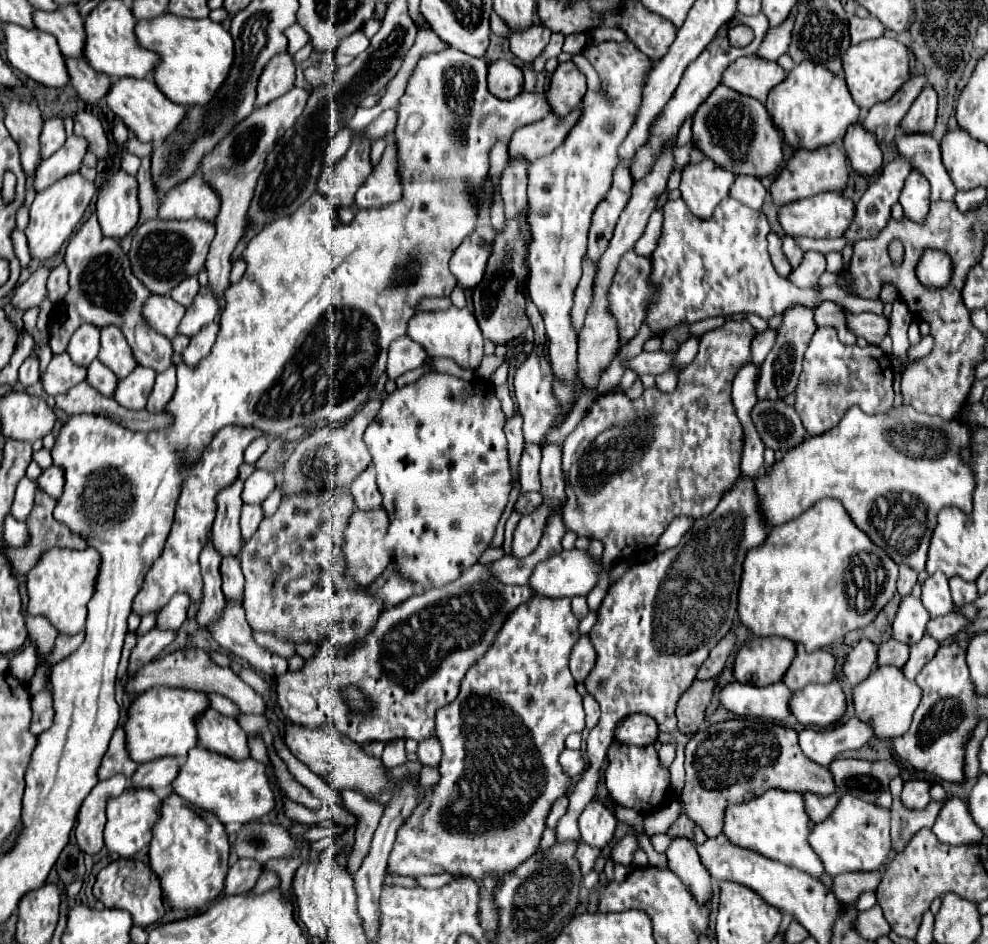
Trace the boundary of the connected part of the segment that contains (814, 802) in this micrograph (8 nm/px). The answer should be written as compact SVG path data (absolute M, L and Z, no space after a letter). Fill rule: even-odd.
M802 794L804 796L804 808L806 808L806 814L810 818L810 822L818 824L822 822L830 812L832 808L836 806L838 802L838 794L832 794L832 796L822 796L822 794Z

